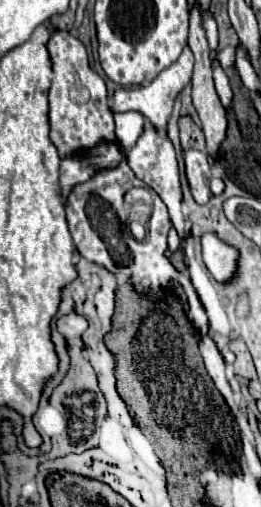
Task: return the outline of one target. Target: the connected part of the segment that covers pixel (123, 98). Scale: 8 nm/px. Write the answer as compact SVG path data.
M189 47L183 49L181 57L167 67L165 71L161 71L149 85L141 85L141 87L129 87L129 89L119 89L113 95L113 103L111 109L113 111L139 111L143 113L159 131L165 131L167 127L167 119L173 111L173 103L177 99L177 95L181 93L181 89L191 81L191 71L193 71L193 53Z

